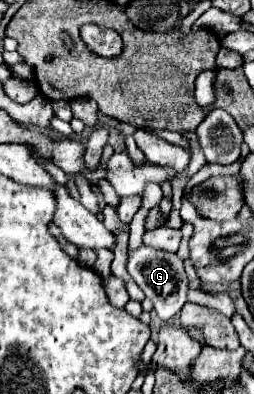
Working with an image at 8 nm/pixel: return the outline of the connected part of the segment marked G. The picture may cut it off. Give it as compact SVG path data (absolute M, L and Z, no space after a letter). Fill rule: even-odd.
M142 245L140 249L136 249L134 253L128 255L126 269L132 275L132 279L136 281L136 285L146 293L146 297L152 299L154 311L162 321L172 319L182 309L182 305L186 303L188 277L184 273L184 265L176 257L176 253L162 253L158 249L150 249L150 247Z

